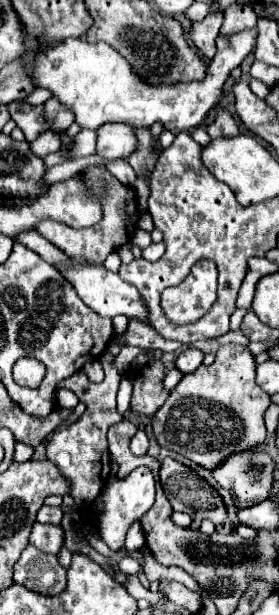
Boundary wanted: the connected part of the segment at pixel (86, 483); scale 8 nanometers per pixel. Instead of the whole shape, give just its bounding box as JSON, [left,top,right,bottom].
[46,350,122,508]

